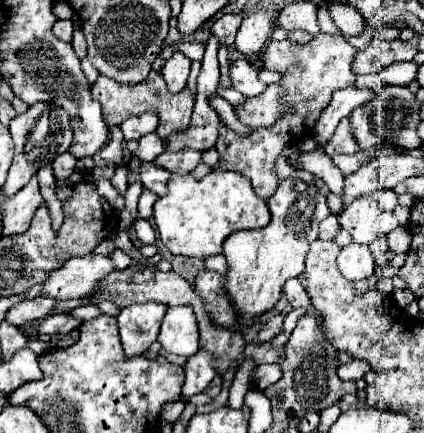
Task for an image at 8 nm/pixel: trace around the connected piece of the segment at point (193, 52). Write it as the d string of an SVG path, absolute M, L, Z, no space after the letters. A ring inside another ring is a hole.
M181 42L181 47L183 47L183 54L191 61L202 60L205 52L205 48L202 44L195 42Z

